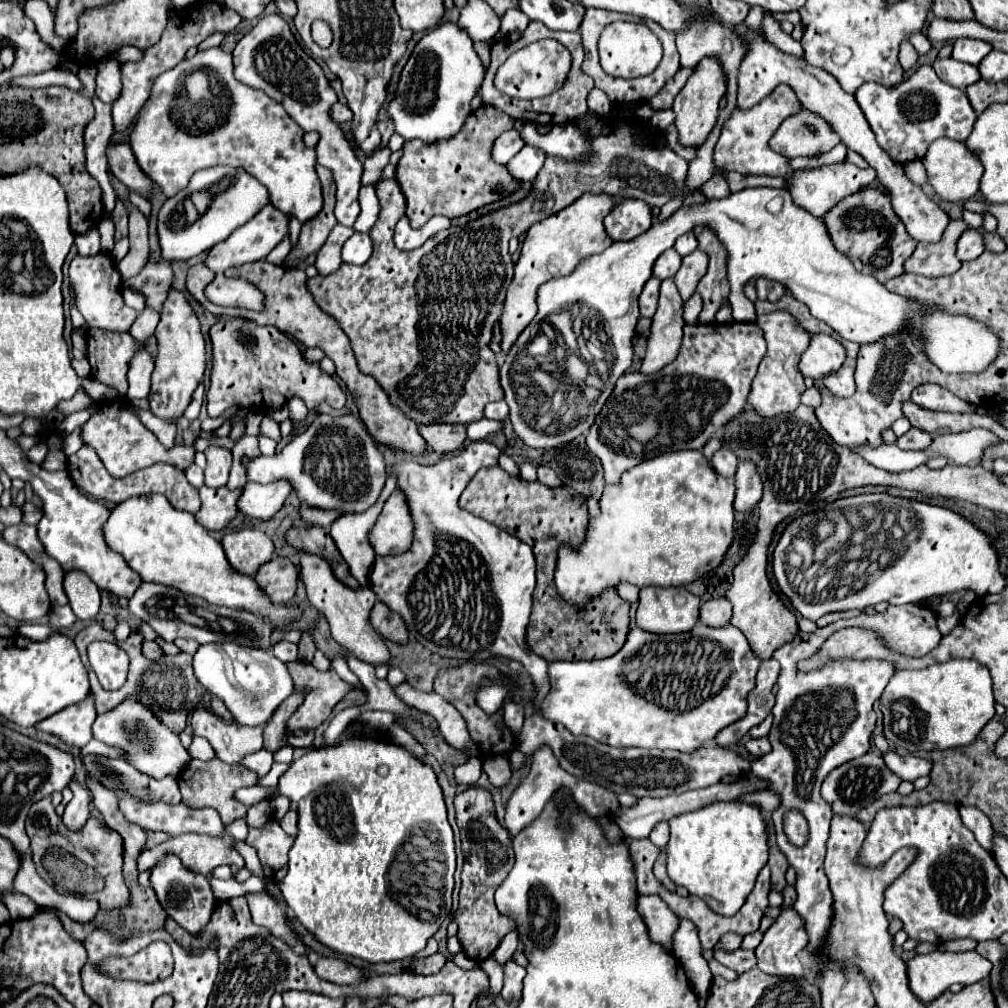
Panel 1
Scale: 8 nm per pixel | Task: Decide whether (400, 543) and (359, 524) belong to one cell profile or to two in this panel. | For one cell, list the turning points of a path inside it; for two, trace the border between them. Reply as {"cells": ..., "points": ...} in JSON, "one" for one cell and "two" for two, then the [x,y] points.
{"cells":"two","points":[[377,555],[370,543],[369,534],[376,524],[380,513],[382,513],[386,499],[397,488]]}

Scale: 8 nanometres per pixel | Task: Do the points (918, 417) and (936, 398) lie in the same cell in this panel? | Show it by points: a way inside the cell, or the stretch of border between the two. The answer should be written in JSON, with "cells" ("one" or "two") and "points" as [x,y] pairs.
{"cells":"two","points":[[911,400],[914,403],[916,403],[916,405],[919,405],[924,409],[929,409],[932,411],[954,413],[976,412]]}

